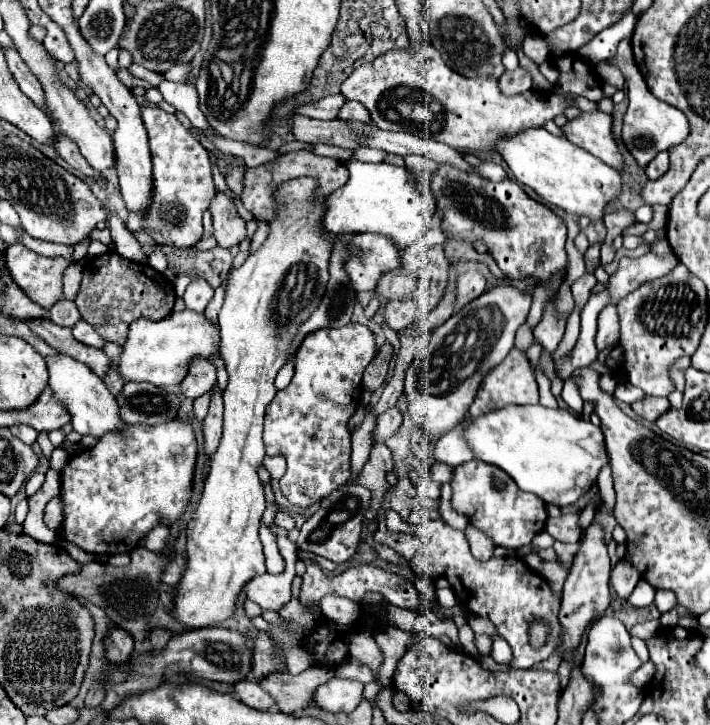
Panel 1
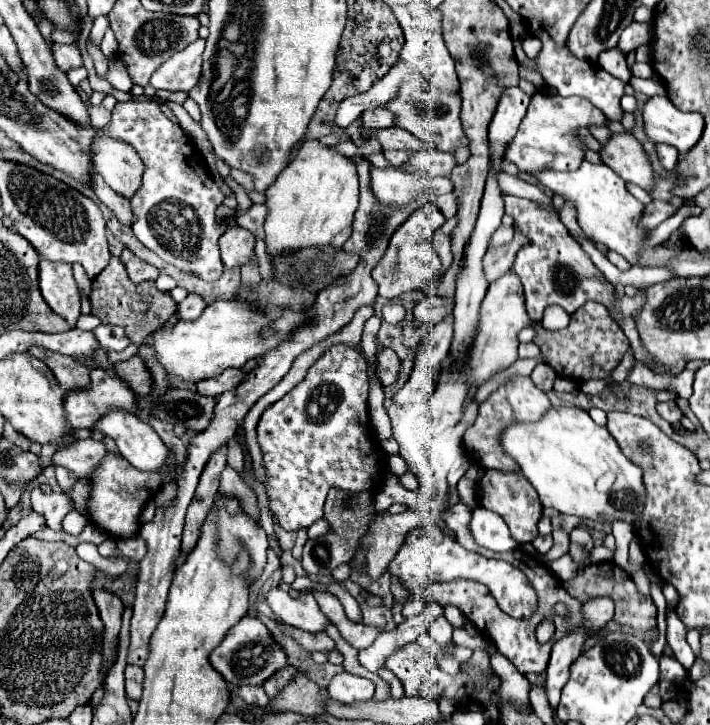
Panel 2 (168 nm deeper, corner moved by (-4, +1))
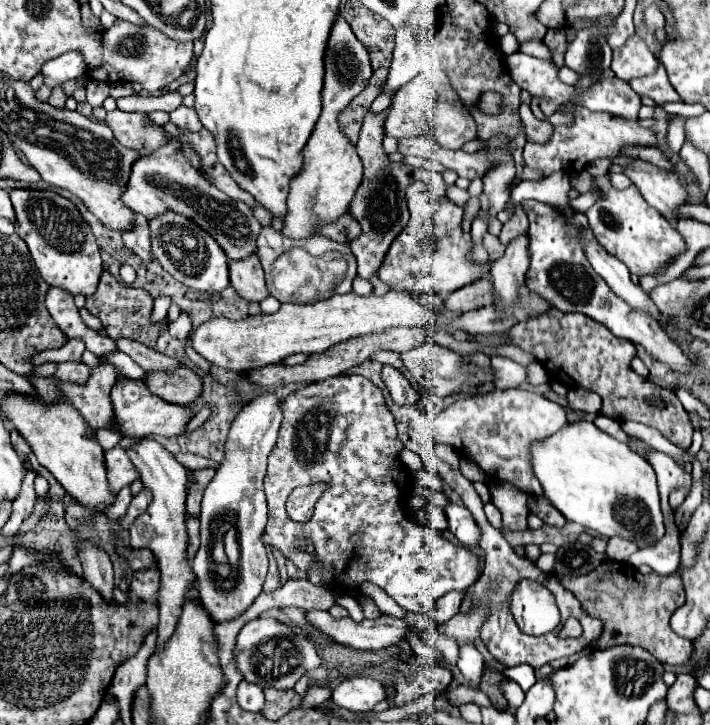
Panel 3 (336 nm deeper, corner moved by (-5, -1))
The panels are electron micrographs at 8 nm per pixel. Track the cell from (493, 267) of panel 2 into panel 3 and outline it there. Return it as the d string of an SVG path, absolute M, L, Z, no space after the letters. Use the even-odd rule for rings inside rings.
M518 204L516 210L514 210L514 214L512 214L512 218L508 222L504 222L502 232L500 232L498 238L502 240L502 244L506 244L506 240L512 240L512 238L524 234L526 230L528 230L528 218L526 218L524 208Z

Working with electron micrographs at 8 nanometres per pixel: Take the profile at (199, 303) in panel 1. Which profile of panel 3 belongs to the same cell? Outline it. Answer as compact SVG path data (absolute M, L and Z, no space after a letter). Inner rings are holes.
M180 314L176 322L170 324L170 334L172 338L178 338L178 340L184 340L188 336L188 332L192 330L192 322L190 322L190 316L188 314Z

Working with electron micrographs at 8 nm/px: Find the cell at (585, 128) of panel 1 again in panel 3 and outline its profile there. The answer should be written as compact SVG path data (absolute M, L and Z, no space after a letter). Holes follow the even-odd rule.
M640 158L634 160L632 166L624 168L624 174L640 188L644 200L666 220L676 222L682 218L678 208L686 204L688 192L676 174L664 172Z

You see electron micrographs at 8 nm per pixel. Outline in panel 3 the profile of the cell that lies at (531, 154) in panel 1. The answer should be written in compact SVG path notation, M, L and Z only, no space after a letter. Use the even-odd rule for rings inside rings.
M598 176L594 178L592 188L602 190L604 200L596 202L586 212L590 228L600 240L600 244L608 248L608 252L612 252L612 256L616 256L628 266L630 274L636 274L636 276L658 274L662 268L666 268L680 254L686 252L684 238L654 208L648 208L646 200L642 198L640 190L634 184L626 190L616 190L610 186L608 176Z

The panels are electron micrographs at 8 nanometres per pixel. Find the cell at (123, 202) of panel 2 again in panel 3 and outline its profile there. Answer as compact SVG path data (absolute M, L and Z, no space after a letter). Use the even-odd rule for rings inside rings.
M136 216L136 224L140 224L140 228L136 228L136 232L126 232L124 234L124 244L142 260L146 262L154 262L152 258L152 248L150 248L150 232L148 232L148 222L144 222L144 216Z

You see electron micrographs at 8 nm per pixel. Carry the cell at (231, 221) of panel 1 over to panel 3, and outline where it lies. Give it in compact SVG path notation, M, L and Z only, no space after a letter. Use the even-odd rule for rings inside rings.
M258 256L230 262L230 284L246 302L262 302L268 296Z

